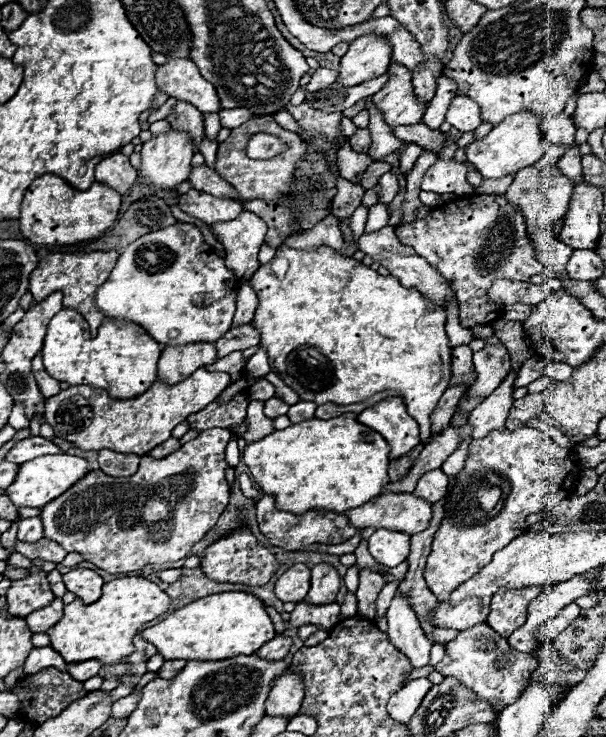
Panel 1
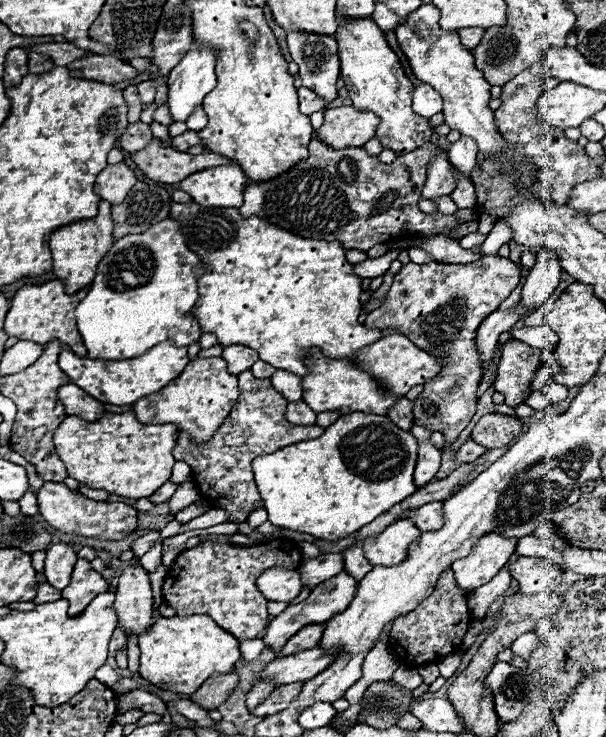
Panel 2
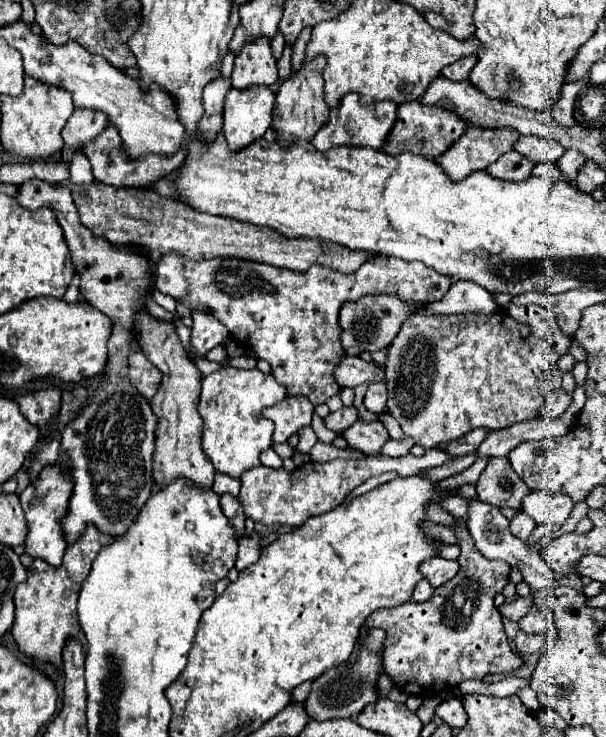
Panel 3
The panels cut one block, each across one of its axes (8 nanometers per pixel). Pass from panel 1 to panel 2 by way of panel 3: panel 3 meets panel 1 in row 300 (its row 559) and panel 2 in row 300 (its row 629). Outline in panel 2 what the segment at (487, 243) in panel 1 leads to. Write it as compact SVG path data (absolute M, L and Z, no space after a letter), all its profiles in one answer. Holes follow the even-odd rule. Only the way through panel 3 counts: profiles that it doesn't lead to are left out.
M484 256L474 264L460 264L460 266L442 264L442 262L428 262L428 264L408 262L408 264L402 264L400 272L394 276L394 282L388 294L382 298L382 304L376 310L372 310L364 322L368 328L380 328L380 330L394 326L398 328L398 334L408 336L416 346L424 348L426 352L432 352L434 356L440 356L440 358L448 356L446 368L436 378L424 382L424 392L420 394L420 400L414 402L414 422L424 424L426 428L432 428L432 432L450 434L450 436L444 436L446 446L456 440L456 436L468 426L468 422L476 412L476 388L482 378L482 368L480 368L480 360L474 344L476 330L480 322L488 314L492 314L500 306L500 302L504 302L510 296L510 292L518 286L518 282L520 282L520 268L512 260L500 258L500 256ZM428 406L436 406L434 416L424 416L424 408Z

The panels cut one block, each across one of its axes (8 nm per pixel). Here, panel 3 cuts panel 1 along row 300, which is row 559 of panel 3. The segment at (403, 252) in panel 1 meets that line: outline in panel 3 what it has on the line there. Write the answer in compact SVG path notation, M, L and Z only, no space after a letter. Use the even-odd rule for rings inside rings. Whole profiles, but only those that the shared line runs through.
M430 558L426 562L422 562L420 566L420 572L424 574L424 578L434 586L442 586L446 584L450 578L454 578L460 569L460 565L457 560L446 560L446 558Z

